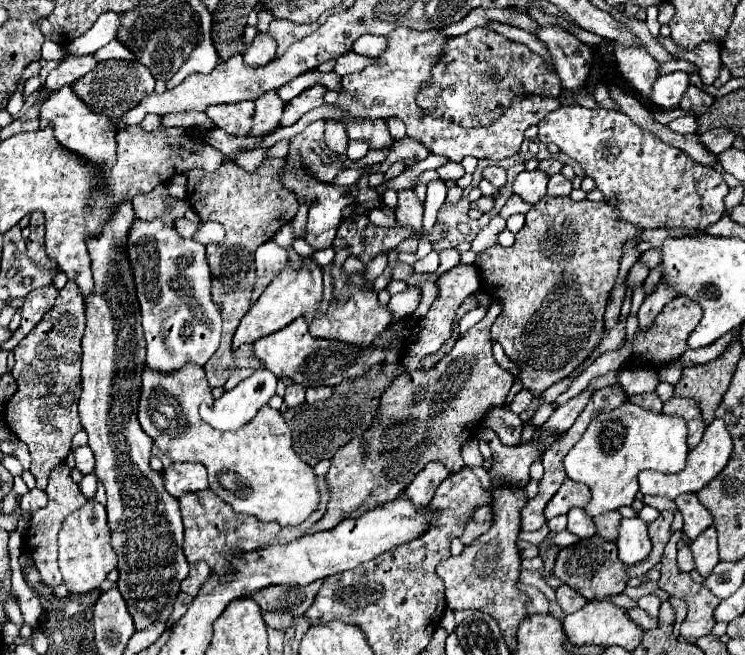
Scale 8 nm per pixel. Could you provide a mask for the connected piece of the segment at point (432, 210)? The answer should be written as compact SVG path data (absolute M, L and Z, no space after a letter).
M432 181L428 183L428 195L424 201L424 229L430 231L436 223L436 215L438 209L442 207L442 203L446 201L446 185L444 181Z

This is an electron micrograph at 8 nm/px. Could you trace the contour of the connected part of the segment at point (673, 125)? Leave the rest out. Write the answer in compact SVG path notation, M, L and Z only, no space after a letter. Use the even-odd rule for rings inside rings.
M684 115L668 123L668 127L676 133L696 133L696 117L694 115Z

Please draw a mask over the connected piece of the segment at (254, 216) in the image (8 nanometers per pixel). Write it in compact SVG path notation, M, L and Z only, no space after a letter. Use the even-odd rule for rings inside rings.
M266 159L254 173L244 171L232 161L226 161L214 173L202 169L194 169L188 173L186 199L190 207L200 215L200 219L218 221L226 229L226 237L222 243L212 243L206 247L208 263L212 267L212 299L220 307L224 319L222 343L204 365L210 387L222 387L228 381L232 367L264 367L252 355L252 345L242 345L238 351L232 351L232 337L234 329L250 309L250 287L256 279L254 251L264 241L270 241L276 231L292 221L298 213L298 197L280 183L282 169L284 159Z

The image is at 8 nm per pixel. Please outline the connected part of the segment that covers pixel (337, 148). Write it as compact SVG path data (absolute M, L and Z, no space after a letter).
M328 121L326 123L326 145L330 147L330 151L342 155L346 153L346 145L348 145L348 135L346 135L346 129L342 123L336 123L336 121Z

